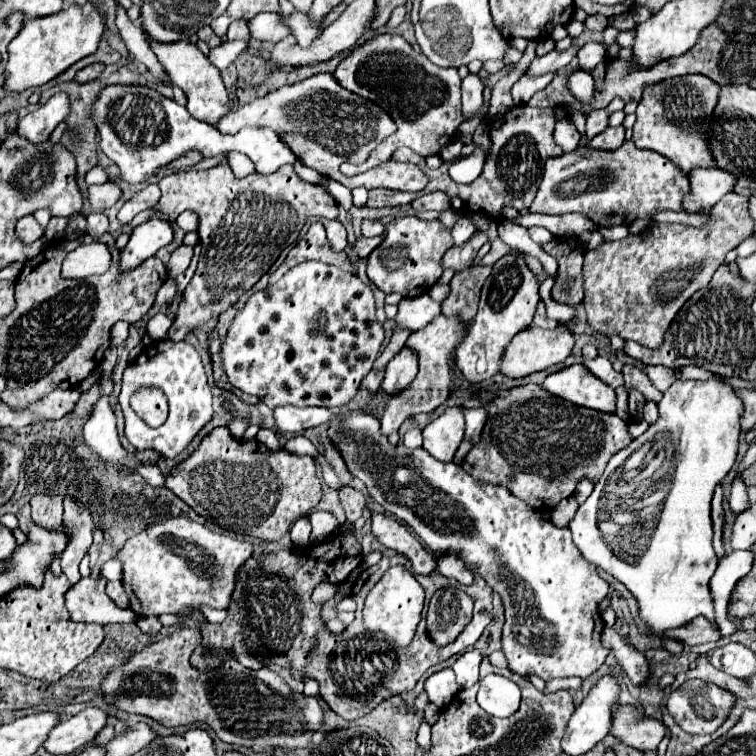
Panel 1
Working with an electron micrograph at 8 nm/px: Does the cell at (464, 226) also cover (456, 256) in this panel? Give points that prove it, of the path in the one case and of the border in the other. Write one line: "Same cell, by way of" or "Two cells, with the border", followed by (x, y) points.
Two cells, with the border (455, 245), (459, 246), (465, 244), (466, 242), (468, 242), (468, 240), (471, 240), (477, 234), (477, 231)

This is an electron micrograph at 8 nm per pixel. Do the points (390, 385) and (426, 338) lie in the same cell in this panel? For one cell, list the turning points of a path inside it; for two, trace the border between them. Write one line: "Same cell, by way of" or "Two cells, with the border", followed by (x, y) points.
Two cells, with the border (394, 395), (398, 395), (402, 390), (405, 390), (406, 386), (414, 381), (418, 373), (418, 357), (413, 350), (405, 347)

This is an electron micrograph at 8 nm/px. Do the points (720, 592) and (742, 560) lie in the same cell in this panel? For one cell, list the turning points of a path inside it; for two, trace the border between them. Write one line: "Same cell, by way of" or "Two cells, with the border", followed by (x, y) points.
Same cell, by way of (724, 575)

